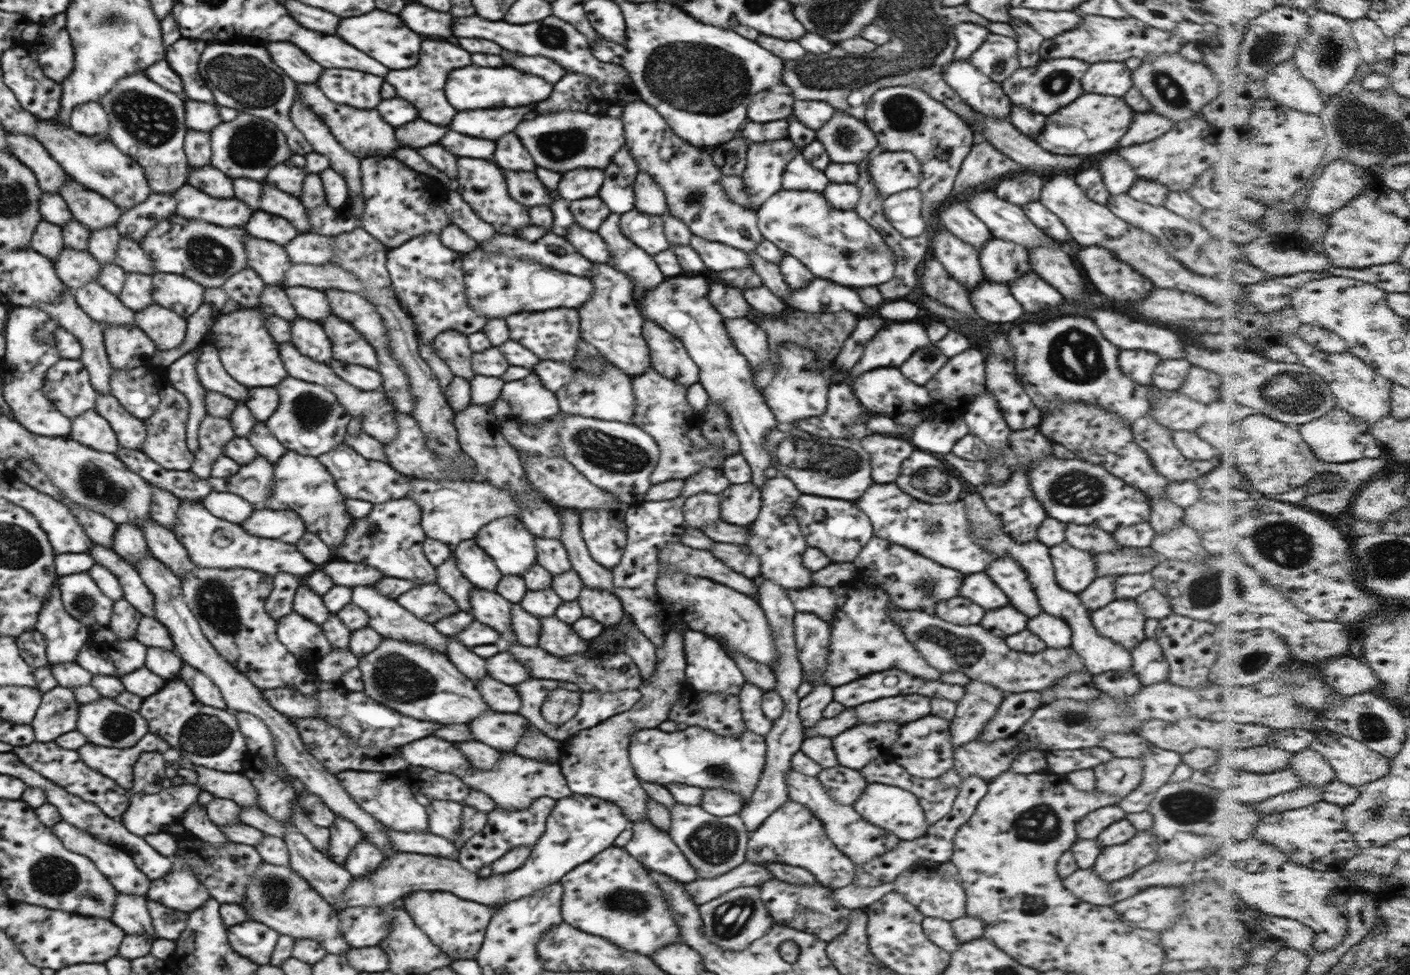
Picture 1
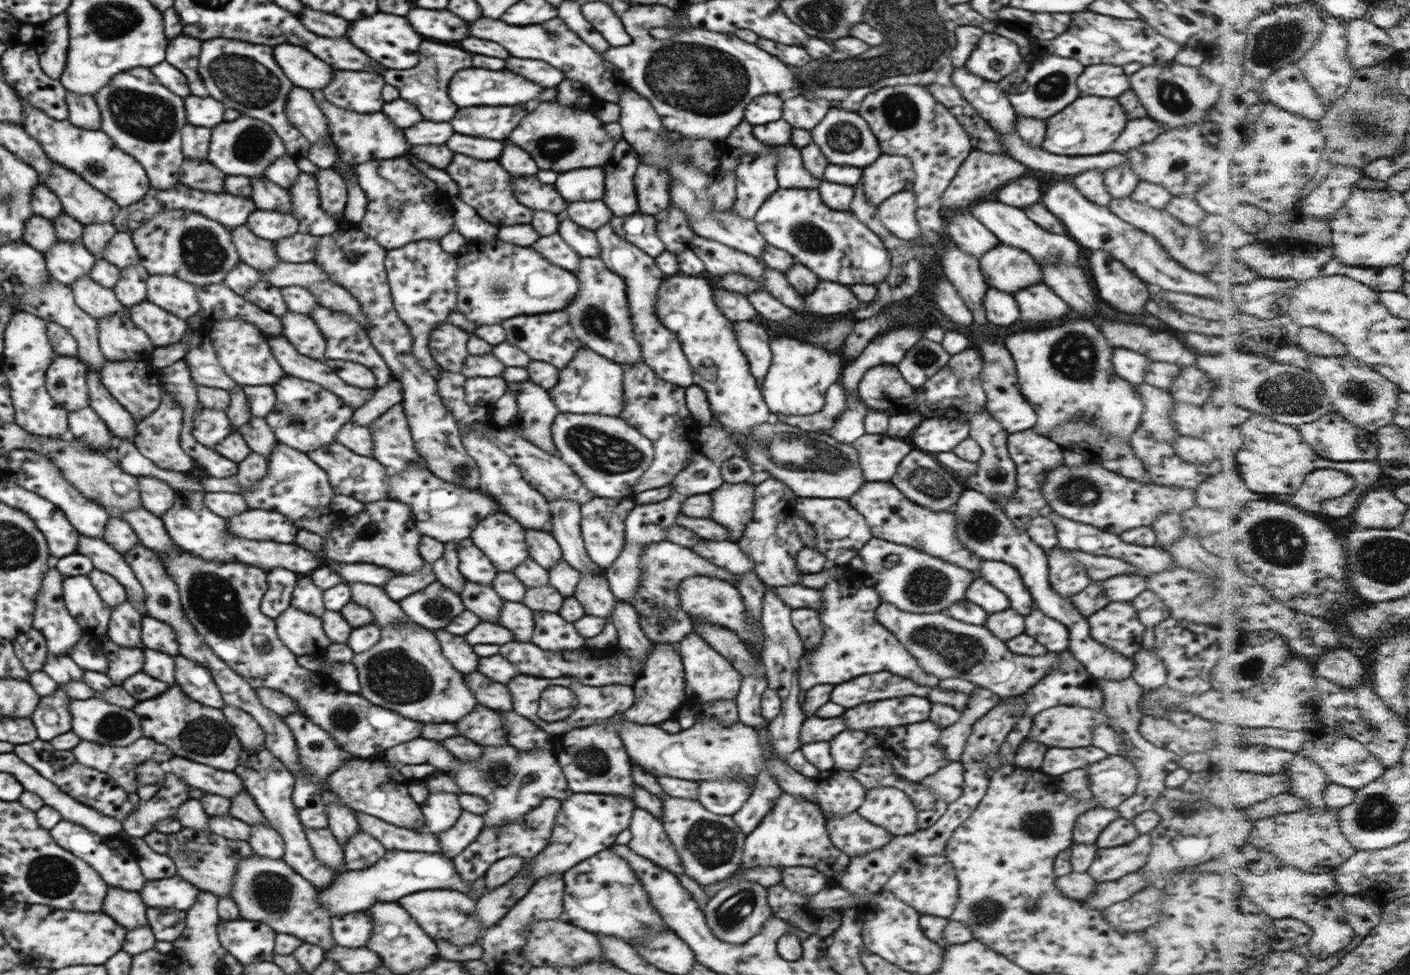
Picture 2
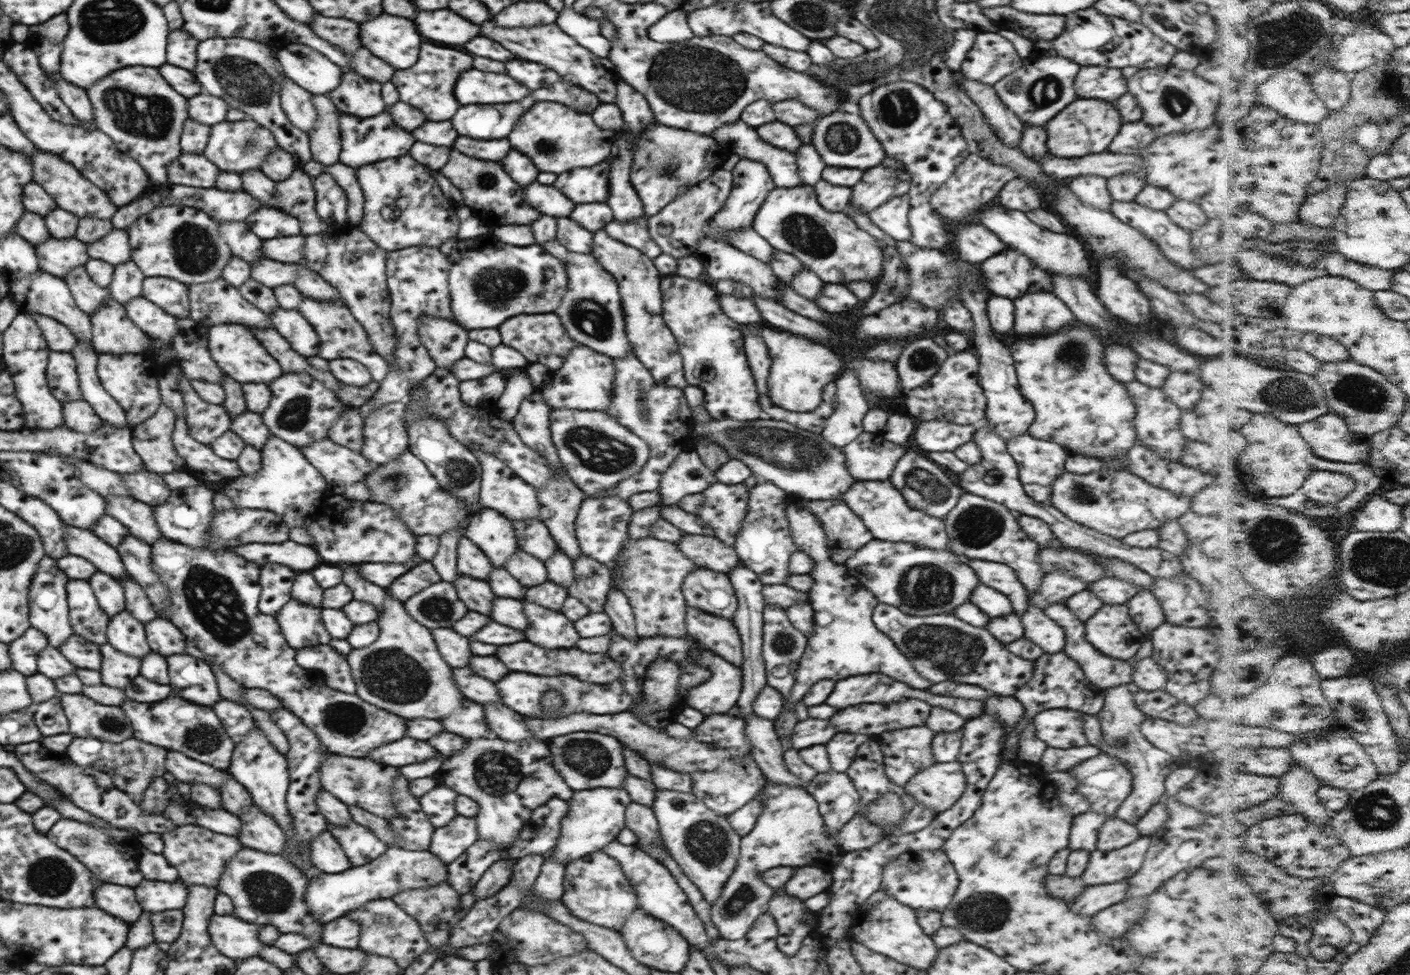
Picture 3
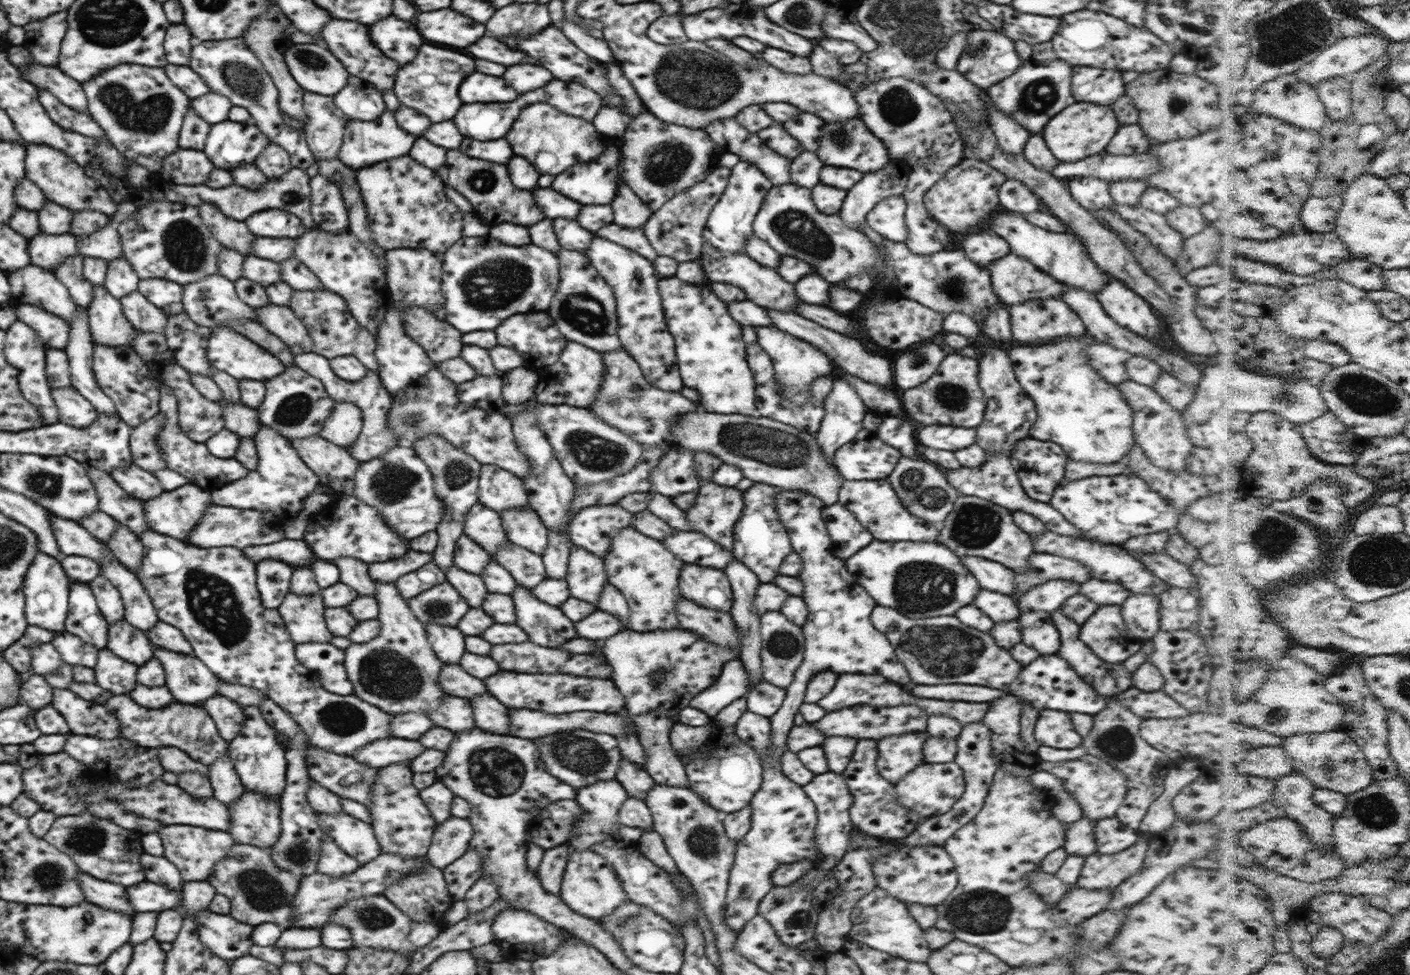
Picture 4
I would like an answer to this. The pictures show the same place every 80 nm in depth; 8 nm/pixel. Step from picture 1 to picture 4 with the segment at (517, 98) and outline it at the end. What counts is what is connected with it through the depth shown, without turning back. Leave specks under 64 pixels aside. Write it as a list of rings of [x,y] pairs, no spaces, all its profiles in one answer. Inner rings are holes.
[[[474,72],[460,84],[460,98],[464,104],[472,104],[472,102],[486,104],[486,102],[510,102],[516,100],[518,94],[510,90],[510,86],[506,86],[502,78]]]

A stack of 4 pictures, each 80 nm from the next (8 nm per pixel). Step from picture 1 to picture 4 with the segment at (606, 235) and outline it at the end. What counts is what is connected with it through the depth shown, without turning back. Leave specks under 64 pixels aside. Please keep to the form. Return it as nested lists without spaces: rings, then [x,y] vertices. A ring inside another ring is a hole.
[[[595,236],[589,242],[588,248],[584,253],[589,258],[594,268],[597,268],[598,275],[612,287],[612,293],[616,299],[617,312],[617,335],[621,346],[639,364],[643,377],[656,388],[661,388],[666,392],[676,392],[683,387],[683,380],[679,373],[678,359],[675,353],[675,342],[673,336],[668,332],[665,321],[661,296],[658,291],[660,280],[652,261],[640,256],[637,252],[624,248],[619,244],[610,242],[605,238]]]

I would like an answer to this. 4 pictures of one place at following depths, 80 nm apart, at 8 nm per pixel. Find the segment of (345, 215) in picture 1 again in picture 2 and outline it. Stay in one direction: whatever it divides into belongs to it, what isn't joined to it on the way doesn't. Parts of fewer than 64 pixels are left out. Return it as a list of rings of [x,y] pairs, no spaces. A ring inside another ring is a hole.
[[[300,174],[287,193],[292,199],[292,211],[299,221],[300,233],[321,237],[353,226],[344,216],[334,219],[322,211],[315,174]]]

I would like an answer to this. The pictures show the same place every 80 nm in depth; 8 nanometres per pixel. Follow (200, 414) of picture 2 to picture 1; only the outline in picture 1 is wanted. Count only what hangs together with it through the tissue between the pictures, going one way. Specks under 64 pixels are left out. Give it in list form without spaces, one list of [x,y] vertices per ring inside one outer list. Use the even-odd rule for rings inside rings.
[[[211,414],[204,416],[198,428],[199,451],[189,468],[198,478],[208,479],[211,476],[212,464],[224,455],[224,446],[235,437],[231,423],[226,418],[216,418]]]

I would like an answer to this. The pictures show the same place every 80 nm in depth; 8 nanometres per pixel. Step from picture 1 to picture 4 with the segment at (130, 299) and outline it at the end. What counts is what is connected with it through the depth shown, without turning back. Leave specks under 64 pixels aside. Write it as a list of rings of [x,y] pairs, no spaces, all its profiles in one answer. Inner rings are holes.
[[[124,256],[107,262],[104,287],[114,298],[119,300],[119,298],[128,296],[130,292],[138,291],[139,282],[135,270]]]

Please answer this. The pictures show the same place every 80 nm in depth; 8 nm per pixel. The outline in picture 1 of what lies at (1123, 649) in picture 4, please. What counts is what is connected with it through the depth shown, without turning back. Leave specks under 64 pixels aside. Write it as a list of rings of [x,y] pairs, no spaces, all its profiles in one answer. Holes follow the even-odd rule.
[[[1135,599],[1109,602],[1091,612],[1094,629],[1104,638],[1113,640],[1130,652],[1145,638],[1145,620]]]

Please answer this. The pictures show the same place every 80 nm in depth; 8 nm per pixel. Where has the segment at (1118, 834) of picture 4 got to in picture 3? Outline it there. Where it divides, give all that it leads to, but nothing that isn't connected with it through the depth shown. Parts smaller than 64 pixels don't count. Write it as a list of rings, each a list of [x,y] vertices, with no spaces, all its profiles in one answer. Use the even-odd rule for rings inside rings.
[[[1116,816],[1108,817],[1098,831],[1097,849],[1102,852],[1124,848],[1141,837],[1137,826]]]

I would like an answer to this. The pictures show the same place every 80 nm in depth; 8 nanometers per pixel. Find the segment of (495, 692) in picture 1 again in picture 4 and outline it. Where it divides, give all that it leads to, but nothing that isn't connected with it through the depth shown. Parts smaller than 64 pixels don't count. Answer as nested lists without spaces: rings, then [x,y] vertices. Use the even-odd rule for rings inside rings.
[[[446,664],[442,666],[442,672],[438,675],[438,685],[444,689],[444,692],[450,696],[466,698],[478,698],[482,694],[488,694],[488,689],[484,685],[484,680],[474,678],[471,674],[466,673],[457,664]]]

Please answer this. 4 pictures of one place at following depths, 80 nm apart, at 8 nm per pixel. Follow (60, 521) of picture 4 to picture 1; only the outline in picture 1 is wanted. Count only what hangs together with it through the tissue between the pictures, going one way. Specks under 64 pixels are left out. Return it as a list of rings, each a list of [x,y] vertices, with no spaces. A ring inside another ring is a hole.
[[[94,543],[89,548],[89,555],[95,562],[105,566],[118,578],[123,588],[123,597],[143,616],[154,618],[155,596],[144,584],[138,571],[112,549]]]

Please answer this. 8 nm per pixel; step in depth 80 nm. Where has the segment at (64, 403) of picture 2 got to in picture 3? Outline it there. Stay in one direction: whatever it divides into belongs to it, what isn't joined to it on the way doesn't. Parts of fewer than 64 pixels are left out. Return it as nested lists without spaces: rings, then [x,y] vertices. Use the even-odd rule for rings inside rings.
[[[51,351],[46,376],[50,392],[60,402],[82,399],[76,363],[70,353]]]

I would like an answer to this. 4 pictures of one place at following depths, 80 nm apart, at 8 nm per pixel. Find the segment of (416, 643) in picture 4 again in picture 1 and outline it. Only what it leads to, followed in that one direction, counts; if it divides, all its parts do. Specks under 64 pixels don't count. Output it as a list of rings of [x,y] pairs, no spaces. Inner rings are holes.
[[[384,639],[374,652],[358,660],[357,668],[362,672],[363,692],[372,702],[418,720],[444,725],[469,724],[491,709],[471,679],[460,673],[447,656],[432,652],[424,644]]]

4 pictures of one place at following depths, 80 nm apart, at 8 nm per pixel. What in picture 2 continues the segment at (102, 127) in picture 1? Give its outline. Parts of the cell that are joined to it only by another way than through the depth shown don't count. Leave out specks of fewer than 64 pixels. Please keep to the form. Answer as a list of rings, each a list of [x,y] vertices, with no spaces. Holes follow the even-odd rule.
[[[70,91],[65,93],[71,123],[78,128],[101,130],[101,112],[95,98]]]

